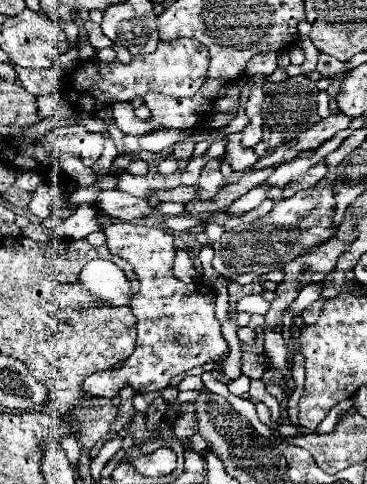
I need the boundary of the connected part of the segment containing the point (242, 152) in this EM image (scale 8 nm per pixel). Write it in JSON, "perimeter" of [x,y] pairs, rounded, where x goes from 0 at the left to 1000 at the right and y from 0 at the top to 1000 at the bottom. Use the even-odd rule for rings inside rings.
{"perimeter":[[[629,275],[629,279],[613,279],[613,316],[608,316],[608,333],[619,333],[635,353],[673,353],[684,341],[700,337],[700,320],[689,308],[678,304],[657,304],[657,275]]]}

